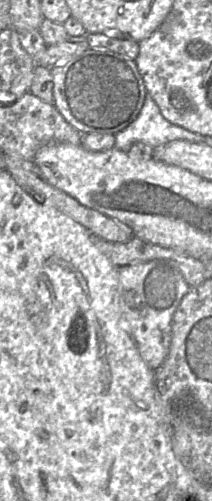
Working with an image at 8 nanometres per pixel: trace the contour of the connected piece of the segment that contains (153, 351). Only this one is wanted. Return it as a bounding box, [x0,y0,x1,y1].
[118,260,191,370]

